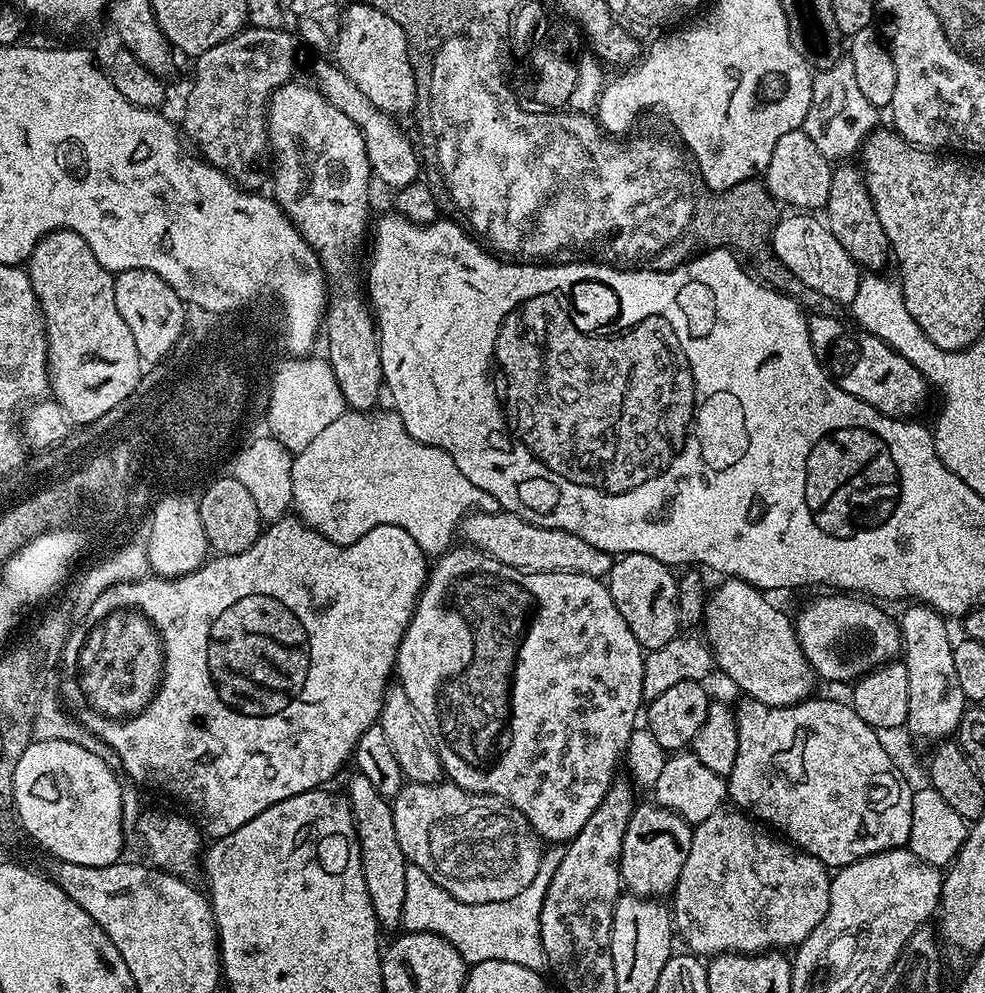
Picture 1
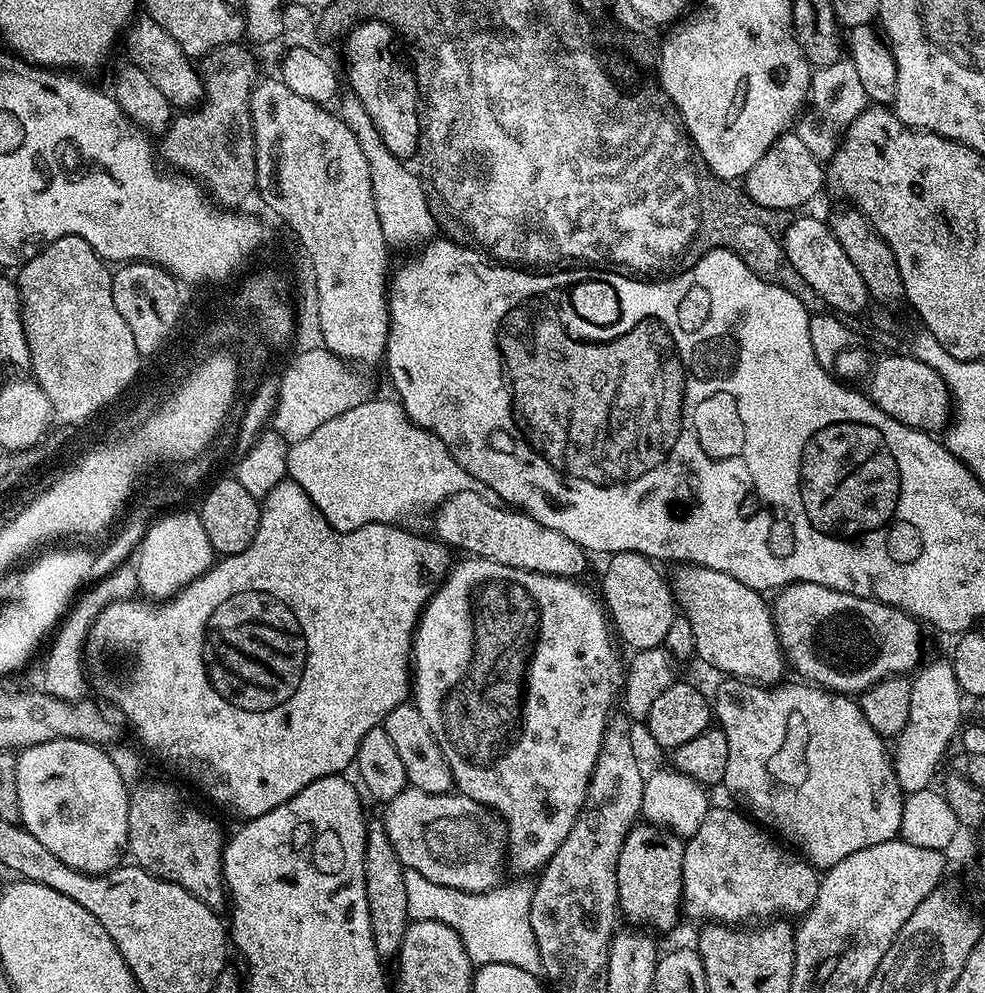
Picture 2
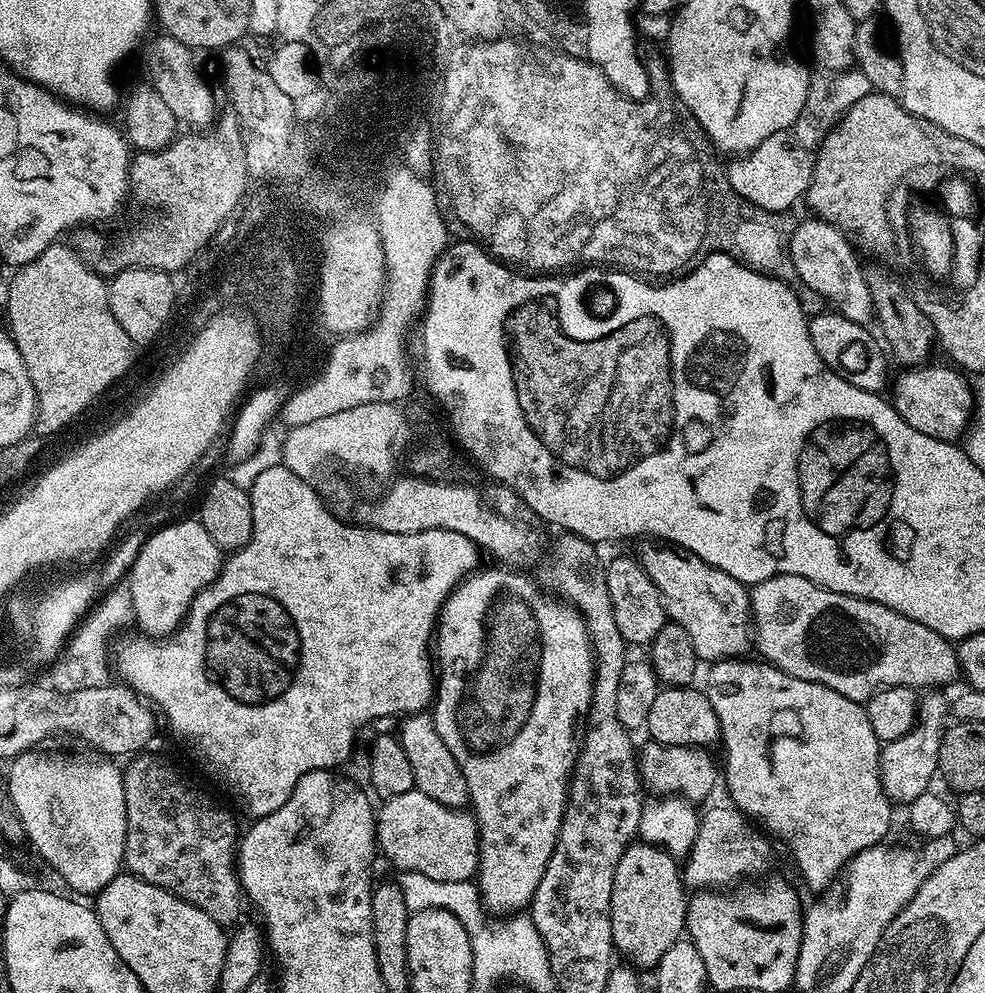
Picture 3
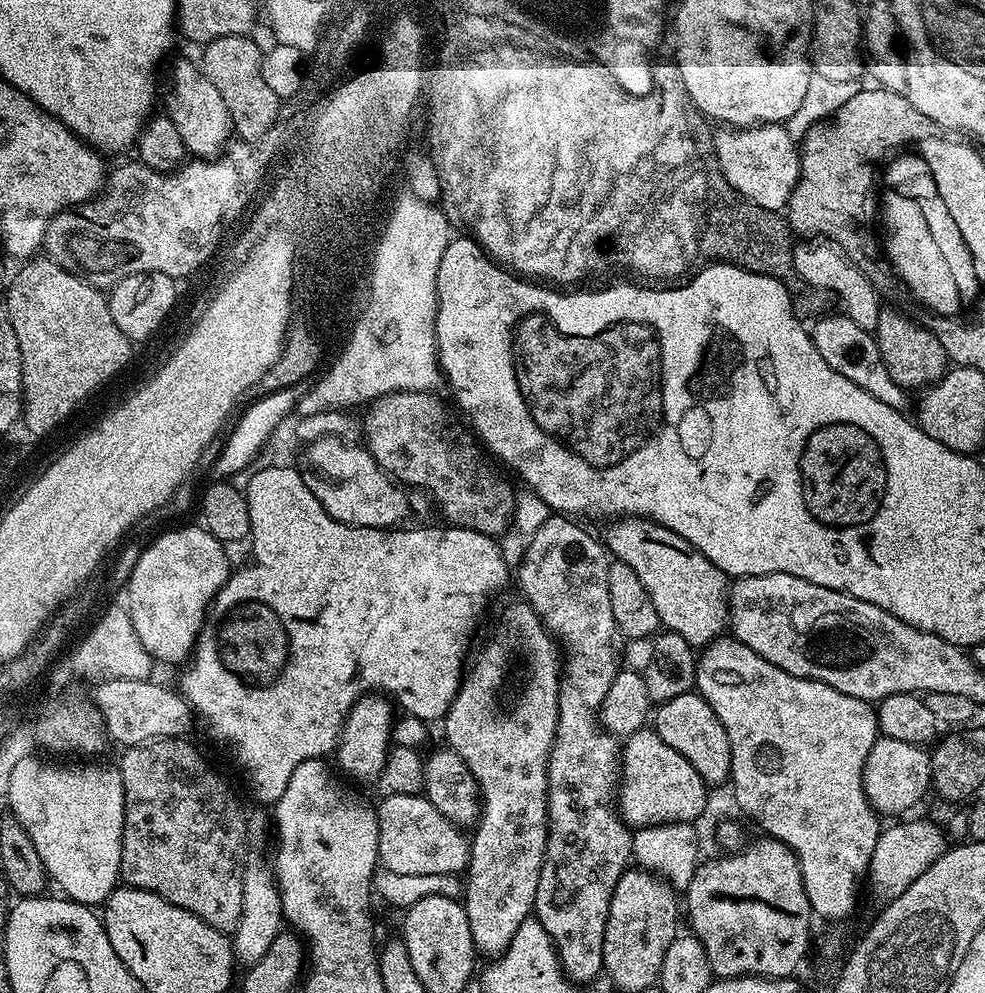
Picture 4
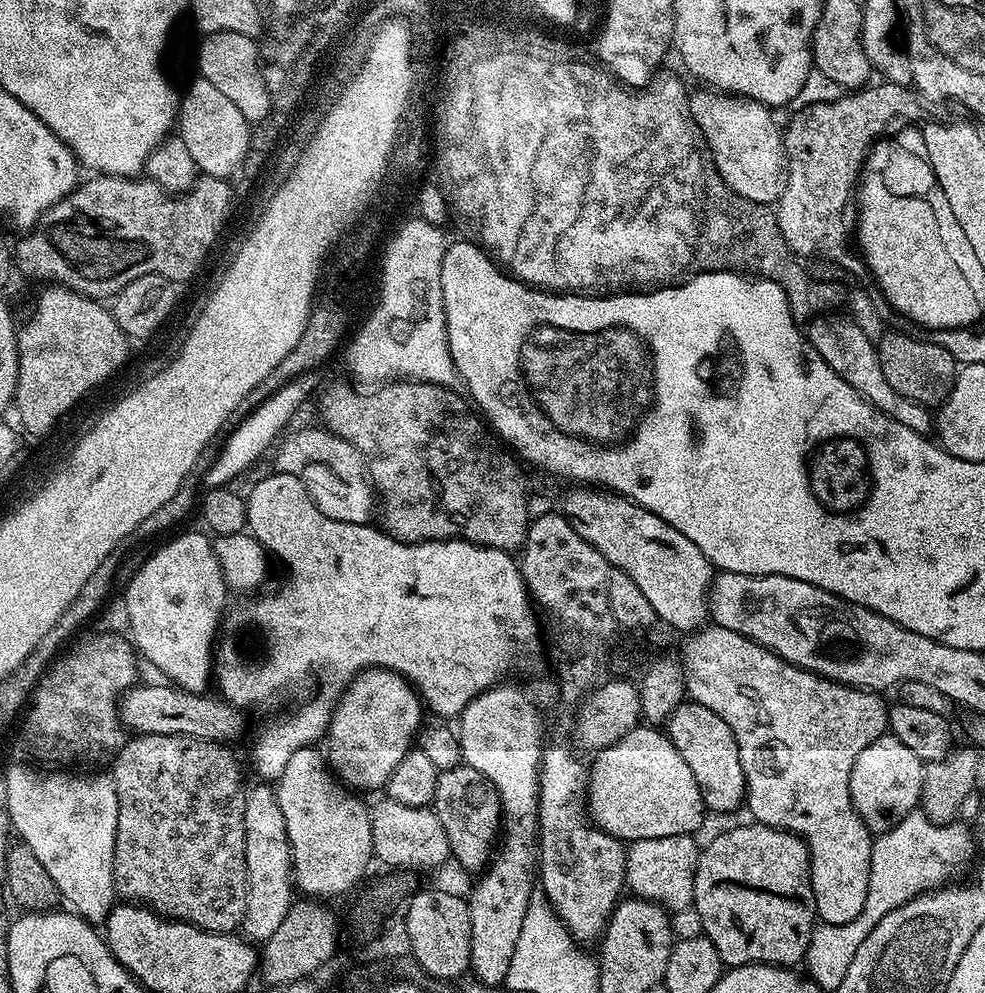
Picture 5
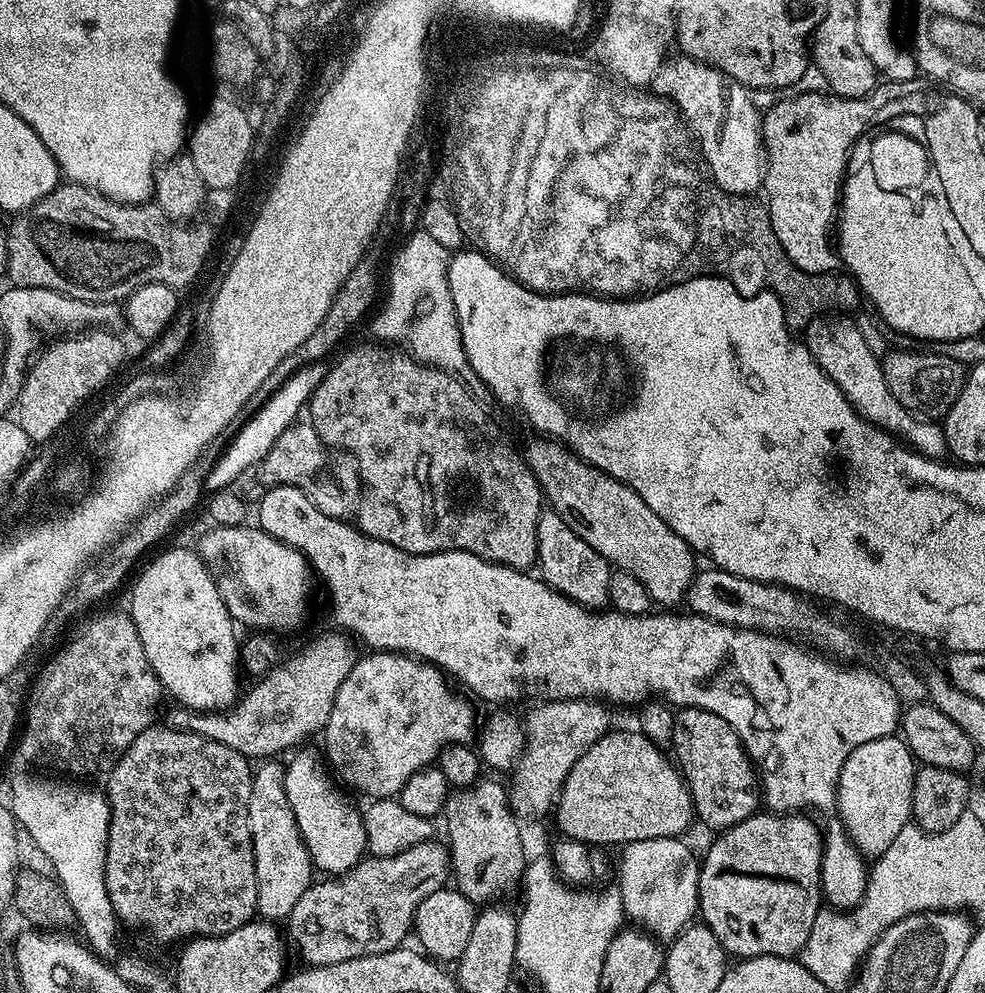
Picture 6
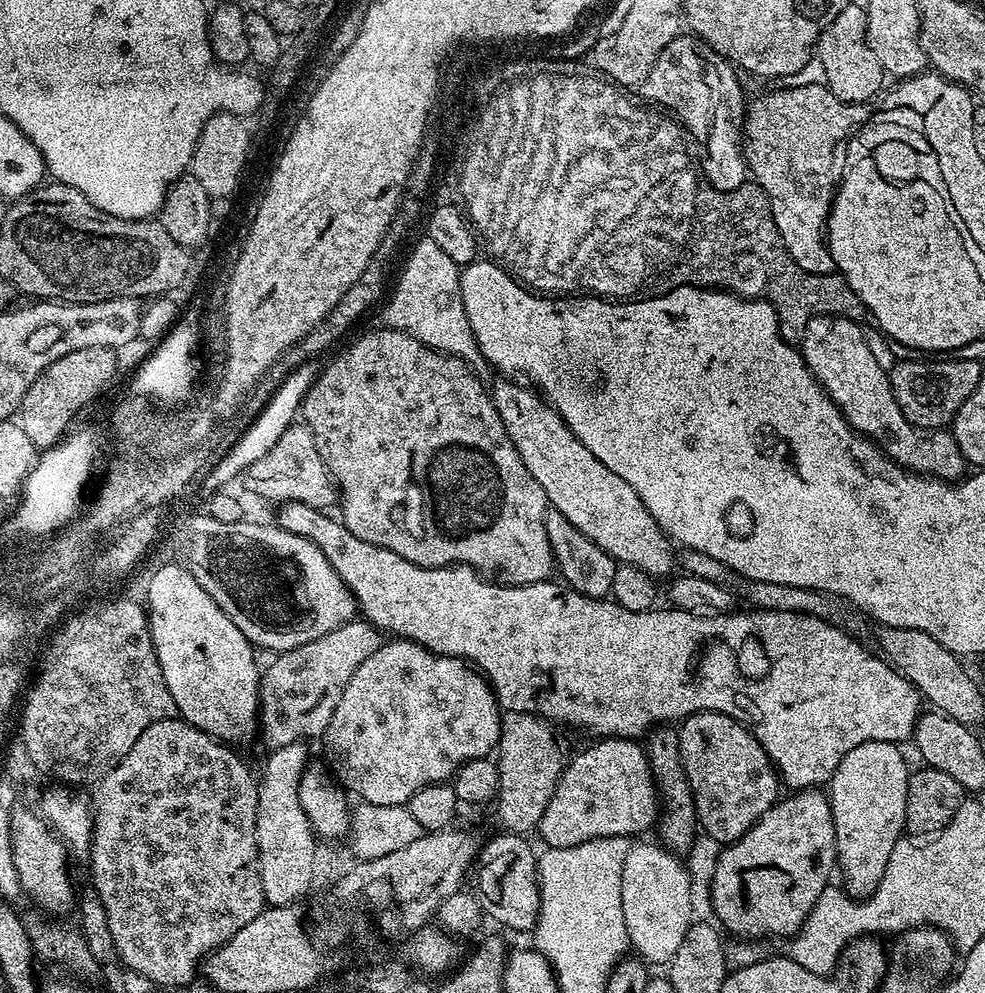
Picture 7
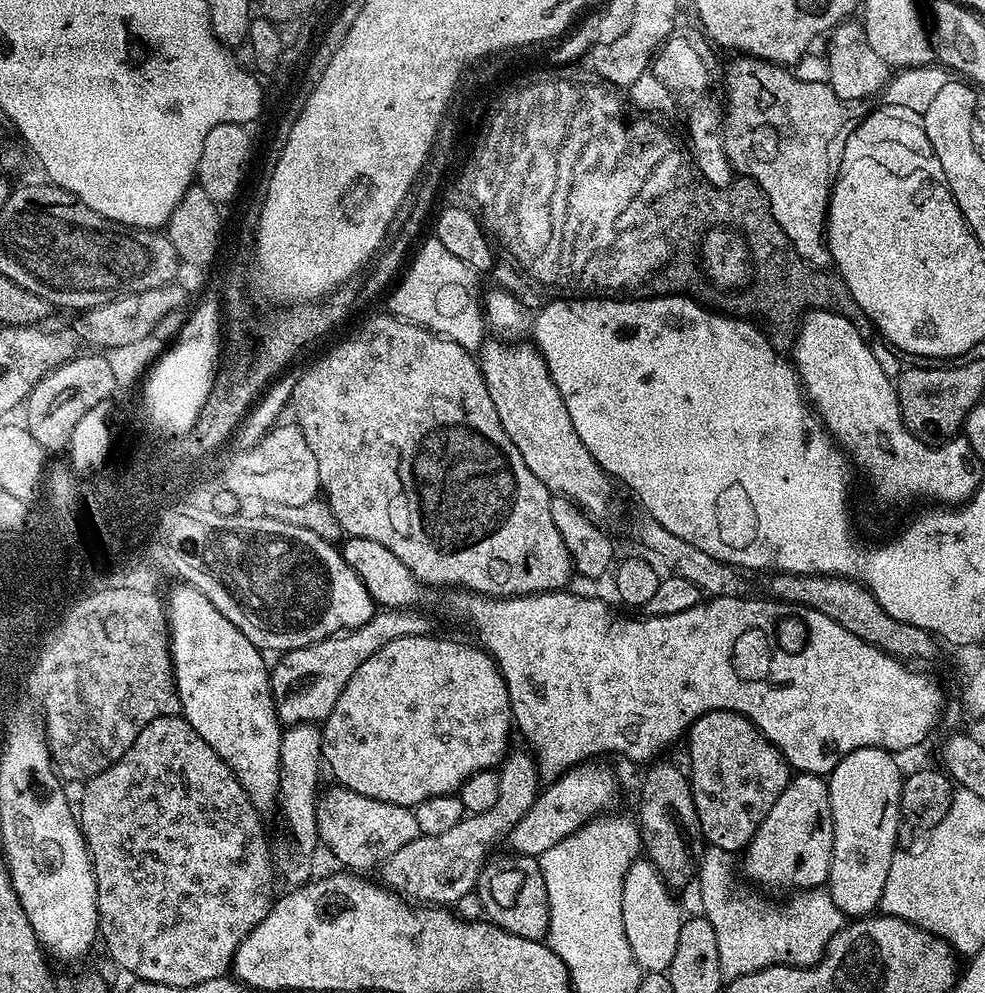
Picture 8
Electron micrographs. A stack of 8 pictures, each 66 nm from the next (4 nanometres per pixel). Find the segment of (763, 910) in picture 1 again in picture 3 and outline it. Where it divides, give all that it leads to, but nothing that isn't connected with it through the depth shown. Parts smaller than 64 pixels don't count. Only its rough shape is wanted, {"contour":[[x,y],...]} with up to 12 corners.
{"contour":[[739,808],[700,816],[682,864],[692,890],[724,890],[772,864]]}

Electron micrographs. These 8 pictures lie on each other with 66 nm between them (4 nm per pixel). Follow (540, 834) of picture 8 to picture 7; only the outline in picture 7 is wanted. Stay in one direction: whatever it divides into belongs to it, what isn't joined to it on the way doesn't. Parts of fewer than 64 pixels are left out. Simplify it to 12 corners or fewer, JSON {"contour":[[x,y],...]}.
{"contour":[[600,738],[564,766],[548,848],[658,820],[643,743]]}

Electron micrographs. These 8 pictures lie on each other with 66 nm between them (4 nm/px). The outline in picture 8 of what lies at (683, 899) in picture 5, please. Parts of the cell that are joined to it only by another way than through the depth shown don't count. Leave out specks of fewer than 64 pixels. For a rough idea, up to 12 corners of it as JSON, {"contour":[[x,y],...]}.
{"contour":[[649,859],[626,872],[622,922],[636,965],[667,973],[682,915]]}

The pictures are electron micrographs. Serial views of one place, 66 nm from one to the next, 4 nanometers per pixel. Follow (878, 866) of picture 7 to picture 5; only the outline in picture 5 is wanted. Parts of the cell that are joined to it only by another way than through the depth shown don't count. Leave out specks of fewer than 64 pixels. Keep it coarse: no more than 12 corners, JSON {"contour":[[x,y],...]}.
{"contour":[[891,734],[854,758],[850,798],[869,832],[917,811],[925,761]]}

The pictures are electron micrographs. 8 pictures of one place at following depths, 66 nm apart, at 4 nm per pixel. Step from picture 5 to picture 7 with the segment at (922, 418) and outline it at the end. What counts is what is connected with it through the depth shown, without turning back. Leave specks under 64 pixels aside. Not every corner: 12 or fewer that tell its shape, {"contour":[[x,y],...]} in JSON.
{"contour":[[841,316],[804,327],[804,363],[824,392],[896,463],[957,481],[951,431],[898,410],[865,329]]}

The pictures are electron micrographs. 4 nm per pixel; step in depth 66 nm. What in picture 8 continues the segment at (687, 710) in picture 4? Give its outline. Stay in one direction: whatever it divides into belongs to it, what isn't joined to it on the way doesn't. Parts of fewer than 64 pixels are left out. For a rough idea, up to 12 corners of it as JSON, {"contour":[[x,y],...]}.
{"contour":[[747,716],[688,727],[705,841],[743,853],[790,779]]}

